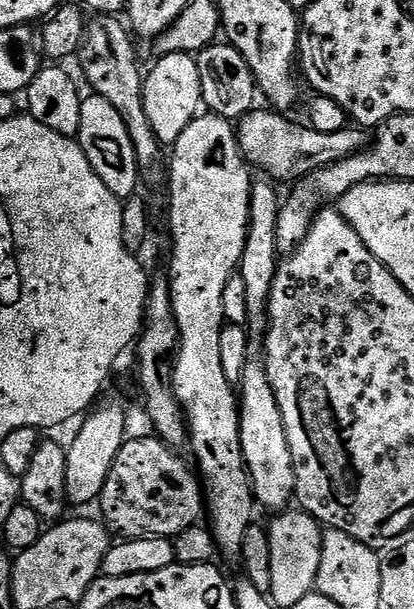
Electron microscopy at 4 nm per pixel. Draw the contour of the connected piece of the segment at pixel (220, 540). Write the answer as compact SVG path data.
M210 112L200 113L199 117L192 120L189 128L177 136L177 140L169 150L169 191L171 190L171 211L167 218L171 221L171 278L169 285L171 288L171 303L175 313L175 323L179 329L179 348L175 356L175 365L171 372L171 389L175 391L175 398L179 405L183 407L183 417L187 420L187 433L189 435L189 450L195 453L194 465L197 467L198 477L201 479L202 489L205 491L205 510L211 513L209 529L215 535L215 544L220 551L227 554L242 555L245 532L253 524L251 513L257 510L255 494L251 490L251 478L247 474L245 456L241 448L241 432L239 431L239 399L236 387L225 376L225 368L221 368L221 332L225 325L223 316L223 301L225 300L225 284L229 284L231 278L236 277L239 262L245 252L245 240L247 239L247 225L249 220L249 196L251 195L251 184L253 181L253 170L246 158L243 157L239 147L239 135L233 122Z

